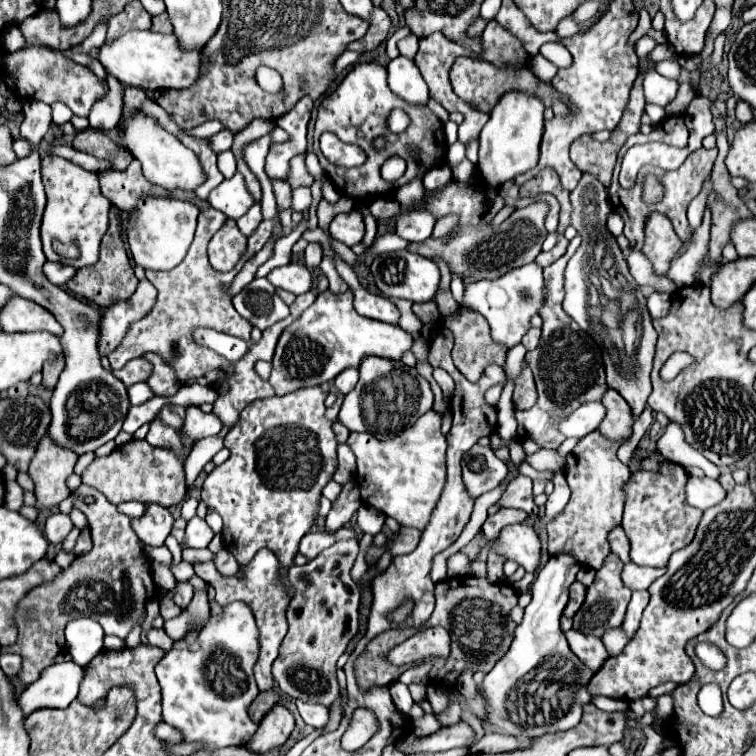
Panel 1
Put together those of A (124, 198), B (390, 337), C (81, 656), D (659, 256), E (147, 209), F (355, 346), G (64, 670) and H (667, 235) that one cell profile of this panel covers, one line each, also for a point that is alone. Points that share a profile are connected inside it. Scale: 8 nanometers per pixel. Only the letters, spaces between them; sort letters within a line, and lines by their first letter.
A
B F
C
D H
E
G

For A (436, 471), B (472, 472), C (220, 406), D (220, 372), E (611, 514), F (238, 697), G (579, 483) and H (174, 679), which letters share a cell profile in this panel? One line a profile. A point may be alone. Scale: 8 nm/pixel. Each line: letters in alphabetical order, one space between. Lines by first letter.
A
B
C D
E G
F H

